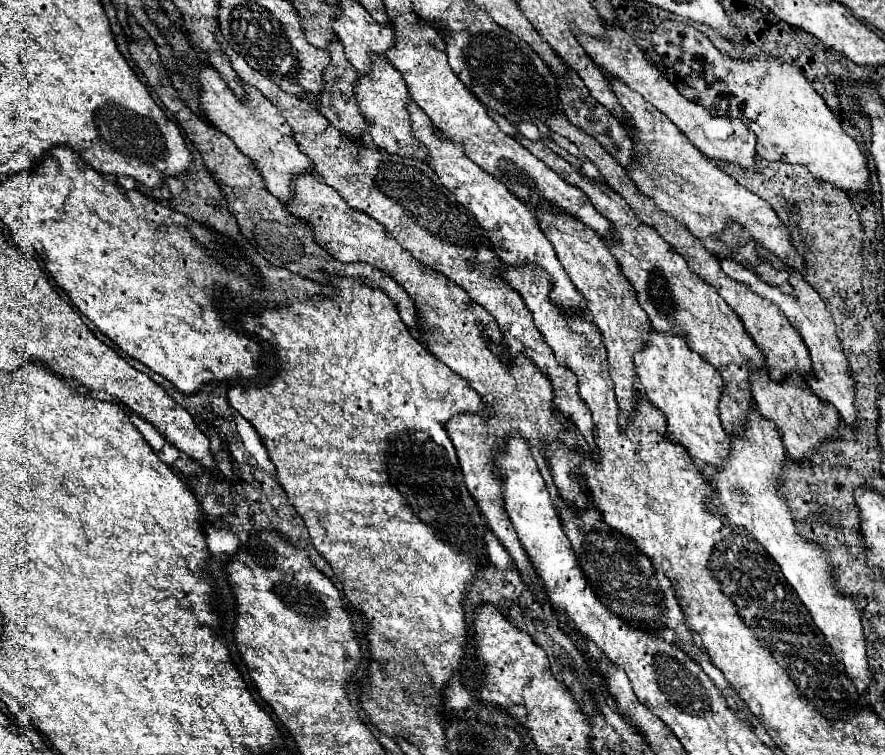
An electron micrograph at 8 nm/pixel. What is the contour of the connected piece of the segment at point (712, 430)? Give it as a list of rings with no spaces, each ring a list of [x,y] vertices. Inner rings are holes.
[[[652,330],[646,348],[634,356],[634,362],[646,398],[666,416],[668,438],[674,438],[704,464],[716,468],[724,464],[730,456],[730,444],[718,416],[718,402],[722,398],[722,376],[696,352],[686,348],[686,340],[660,334],[656,330]]]

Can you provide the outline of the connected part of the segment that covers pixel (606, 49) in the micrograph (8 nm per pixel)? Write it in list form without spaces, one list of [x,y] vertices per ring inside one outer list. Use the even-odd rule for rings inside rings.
[[[610,28],[606,32],[606,38],[590,38],[588,34],[578,32],[578,42],[582,48],[588,52],[588,56],[600,66],[606,68],[612,76],[618,76],[628,88],[634,92],[642,94],[646,102],[654,104],[664,116],[668,116],[678,130],[708,158],[712,160],[724,160],[724,162],[734,162],[742,168],[750,168],[756,164],[756,136],[750,132],[742,120],[732,120],[732,118],[720,118],[712,116],[706,108],[700,104],[694,104],[686,100],[676,86],[672,86],[662,72],[654,66],[650,58],[644,56],[644,52],[634,44],[634,40],[622,30],[622,28]]]

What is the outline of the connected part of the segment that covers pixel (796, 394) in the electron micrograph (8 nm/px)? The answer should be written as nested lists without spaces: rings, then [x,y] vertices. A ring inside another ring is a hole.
[[[760,370],[758,374],[750,376],[750,382],[758,412],[776,424],[782,442],[796,464],[802,464],[802,460],[806,460],[806,456],[810,456],[818,448],[818,444],[822,444],[822,440],[830,440],[830,436],[834,436],[834,428],[838,428],[838,424],[842,422],[838,410],[814,396],[810,386],[804,384],[804,380],[796,372],[790,374],[782,384],[776,384],[770,380],[766,370]]]

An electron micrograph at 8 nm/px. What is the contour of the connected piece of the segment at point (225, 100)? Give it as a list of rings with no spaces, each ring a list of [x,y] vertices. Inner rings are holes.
[[[202,68],[200,70],[200,88],[202,88],[202,108],[206,112],[206,116],[210,118],[210,122],[220,130],[224,132],[228,138],[232,138],[232,142],[238,146],[238,150],[248,156],[260,170],[262,178],[266,180],[266,188],[282,202],[282,204],[288,204],[292,198],[294,198],[294,180],[296,176],[302,176],[302,174],[312,174],[316,176],[314,172],[314,162],[300,152],[296,140],[294,140],[294,132],[292,128],[288,128],[288,124],[282,120],[282,114],[278,112],[278,108],[274,108],[274,104],[270,104],[266,100],[266,96],[262,96],[262,92],[254,86],[246,86],[246,100],[240,102],[240,98],[234,96],[234,92],[226,86],[226,82],[218,76],[218,72],[214,68]]]

